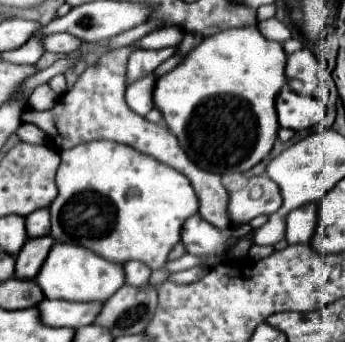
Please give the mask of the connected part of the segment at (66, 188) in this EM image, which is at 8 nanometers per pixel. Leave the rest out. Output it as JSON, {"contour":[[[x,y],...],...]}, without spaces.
{"contour":[[[105,139],[81,143],[61,153],[61,165],[57,169],[57,189],[59,195],[49,207],[51,237],[61,243],[73,243],[91,249],[103,259],[119,265],[127,261],[141,261],[149,269],[161,269],[171,247],[179,241],[183,221],[199,209],[197,195],[185,175],[151,155]]]}

